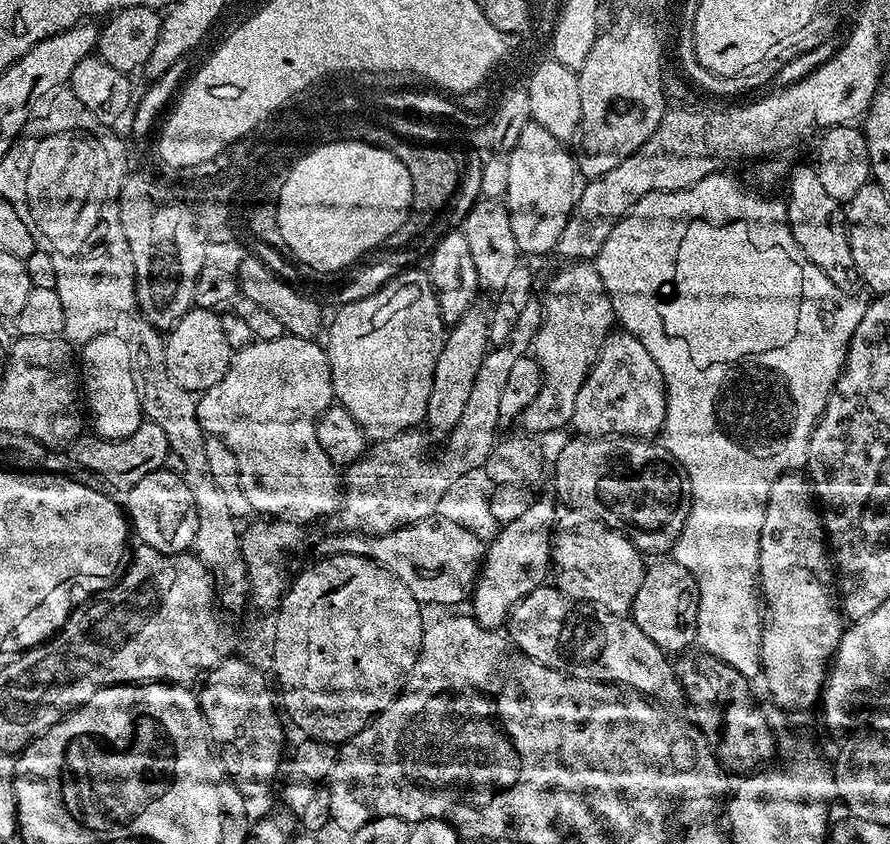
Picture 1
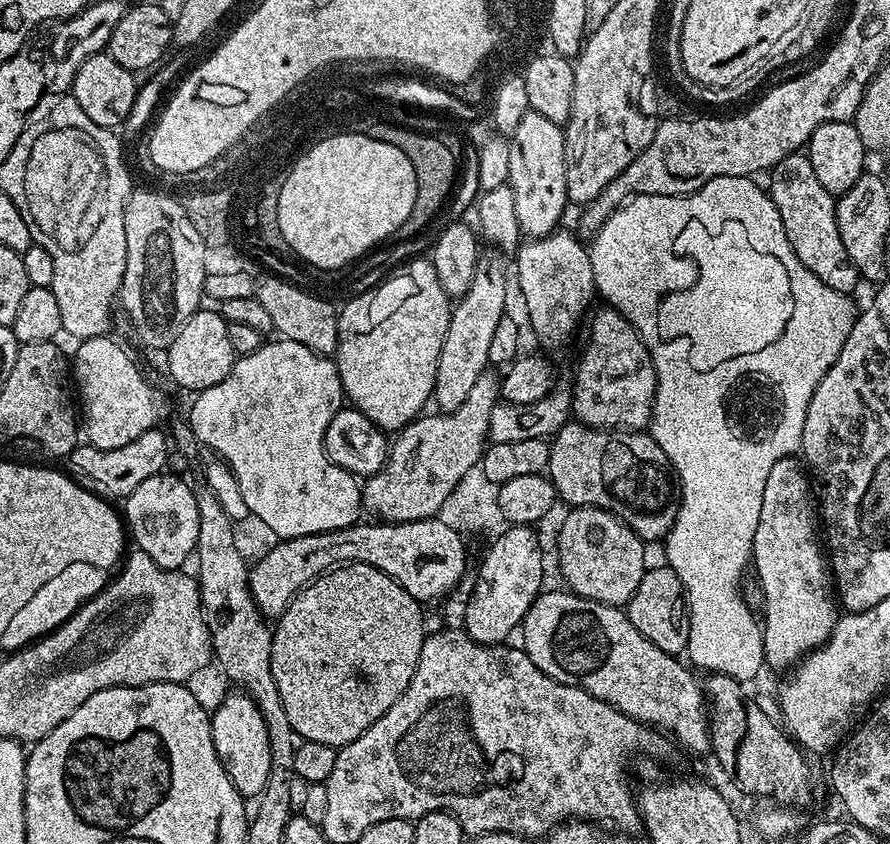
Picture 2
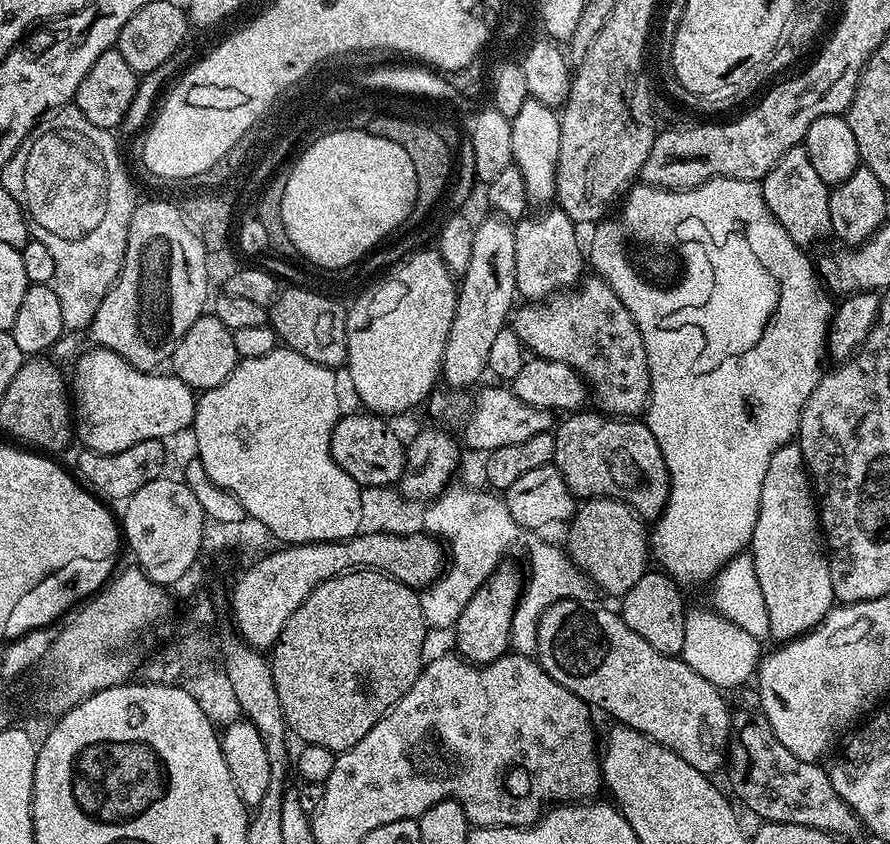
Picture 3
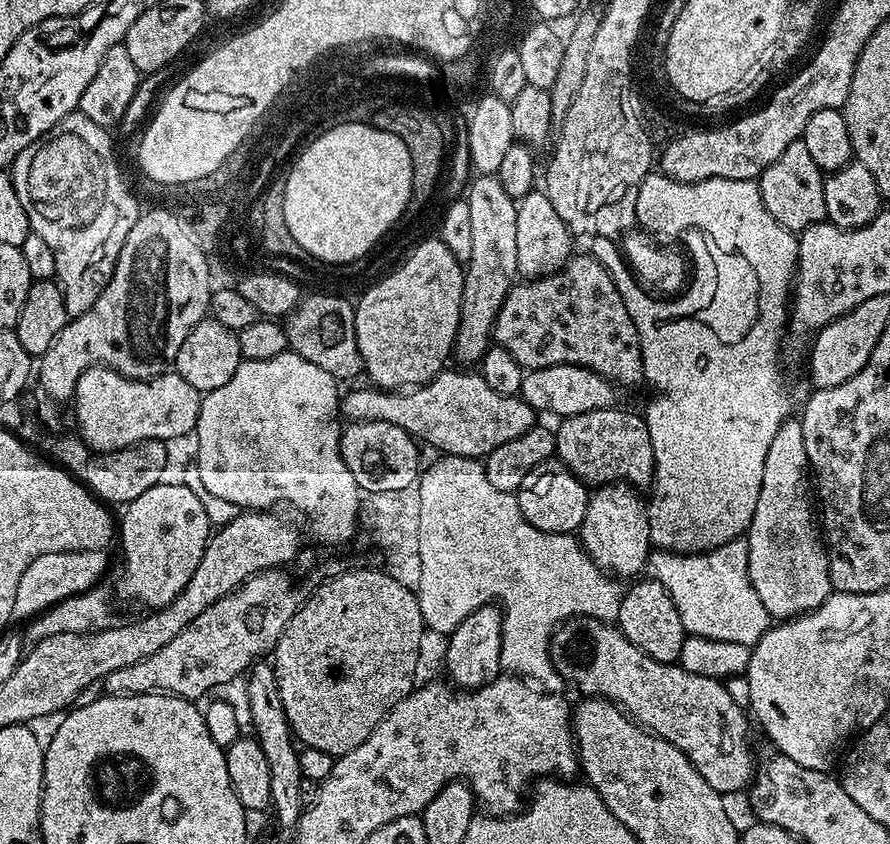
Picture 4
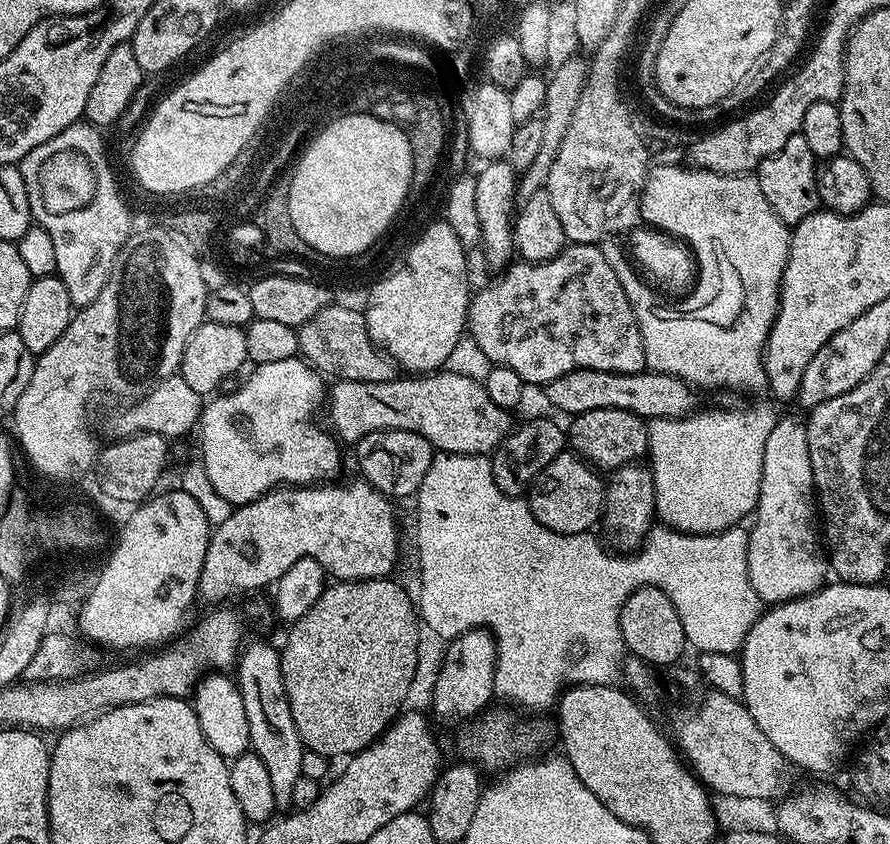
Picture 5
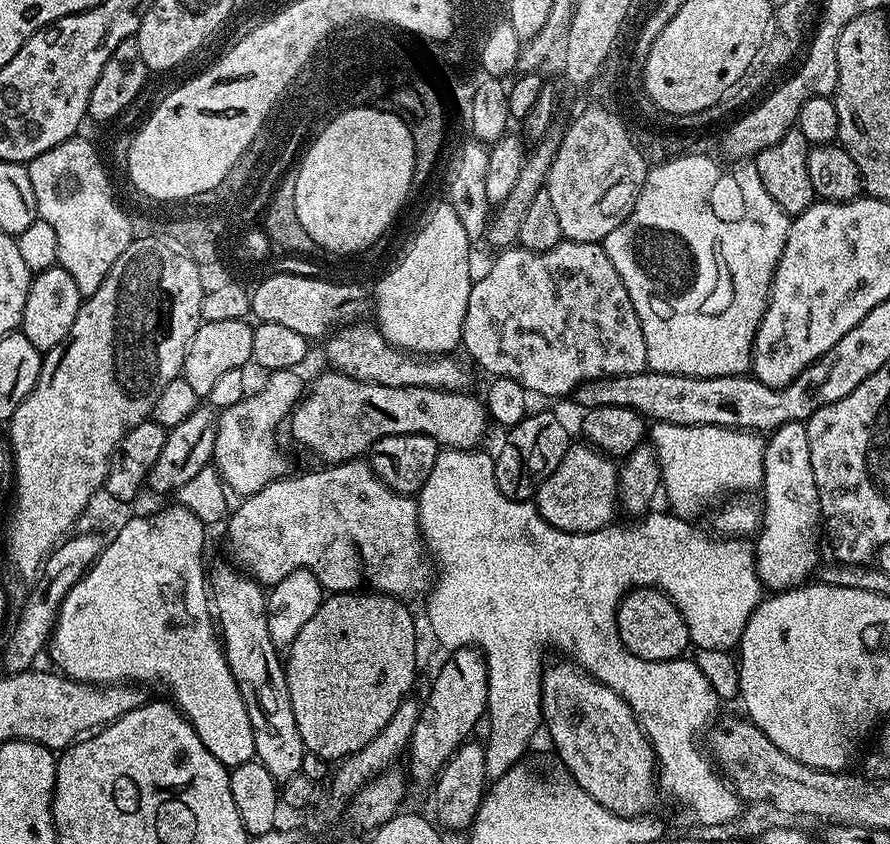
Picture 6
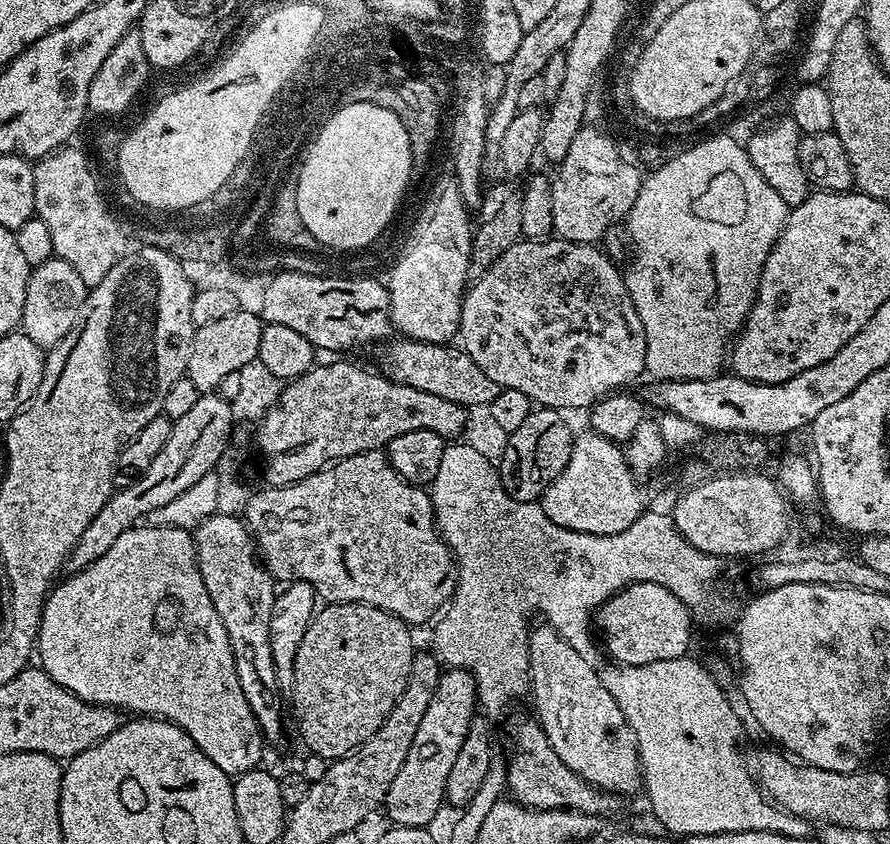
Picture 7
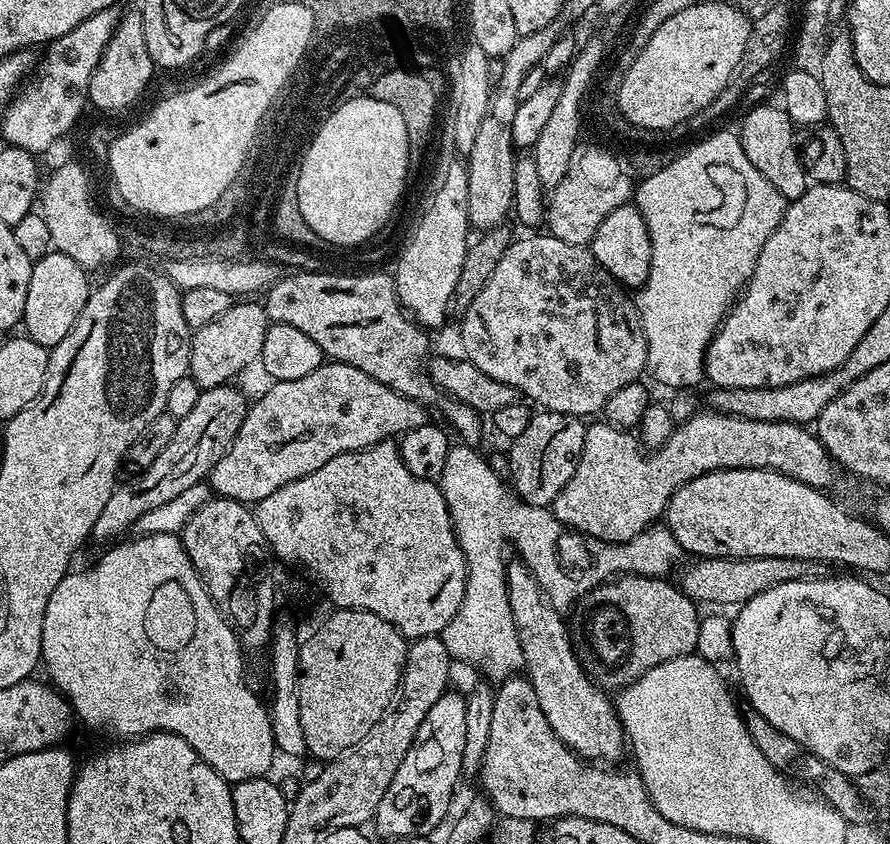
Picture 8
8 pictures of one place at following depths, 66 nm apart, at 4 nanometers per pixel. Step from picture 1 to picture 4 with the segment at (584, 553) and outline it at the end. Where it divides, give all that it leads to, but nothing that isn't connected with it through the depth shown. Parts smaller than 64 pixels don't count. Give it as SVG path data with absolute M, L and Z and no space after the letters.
M601 484L588 497L586 518L582 518L578 539L586 554L613 578L636 578L645 571L650 555L650 522L645 501L640 501L631 484Z

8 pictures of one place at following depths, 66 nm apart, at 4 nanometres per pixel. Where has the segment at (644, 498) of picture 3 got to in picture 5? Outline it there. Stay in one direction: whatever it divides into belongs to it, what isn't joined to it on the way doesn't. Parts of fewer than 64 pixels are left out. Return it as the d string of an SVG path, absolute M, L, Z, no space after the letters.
M586 410L580 416L571 417L570 423L572 425L566 428L566 440L571 451L597 469L621 468L648 456L649 425L643 416L630 414L630 410Z

